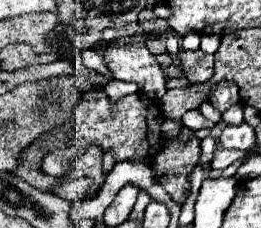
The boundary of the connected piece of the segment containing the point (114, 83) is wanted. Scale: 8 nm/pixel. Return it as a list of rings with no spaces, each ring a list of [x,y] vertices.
[[[111,79],[107,85],[105,85],[105,93],[109,95],[111,101],[117,101],[119,97],[125,97],[129,93],[137,93],[139,87],[135,83],[123,83],[123,81],[117,81],[117,79]]]

